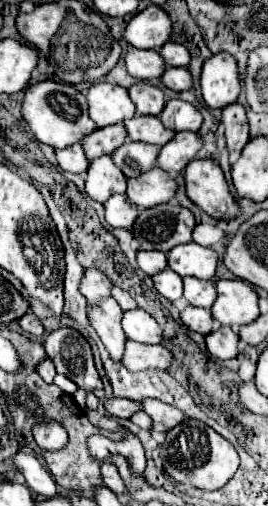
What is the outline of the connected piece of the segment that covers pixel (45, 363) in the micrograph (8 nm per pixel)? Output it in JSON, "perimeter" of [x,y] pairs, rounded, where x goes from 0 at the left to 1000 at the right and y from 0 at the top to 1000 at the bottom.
{"perimeter":[[[172,706],[172,709],[157,709],[157,713],[142,717],[134,733],[149,737],[149,745],[157,745],[172,757],[194,757],[194,753],[201,753],[201,741],[209,741],[209,733],[201,733],[201,721],[194,721],[194,713],[187,713],[179,706]]]}

